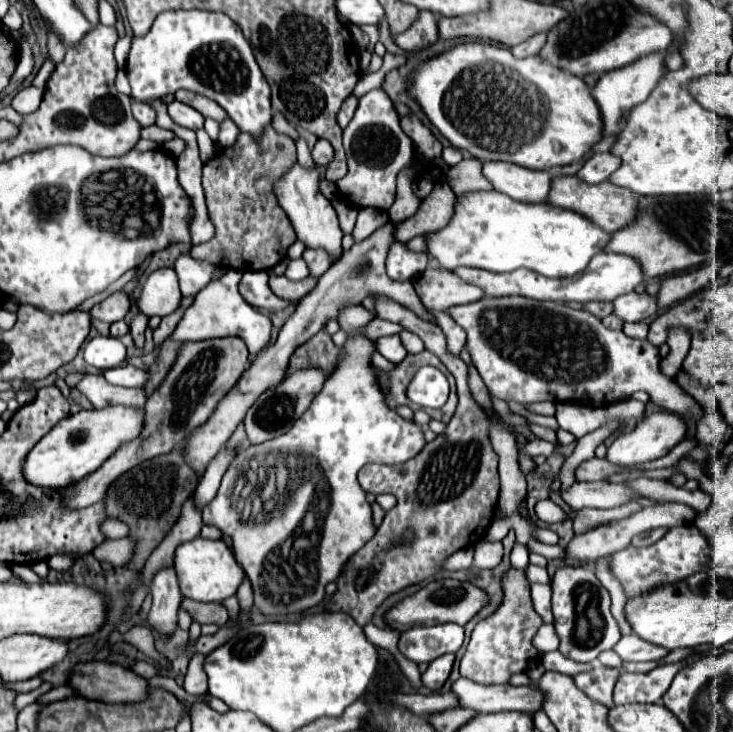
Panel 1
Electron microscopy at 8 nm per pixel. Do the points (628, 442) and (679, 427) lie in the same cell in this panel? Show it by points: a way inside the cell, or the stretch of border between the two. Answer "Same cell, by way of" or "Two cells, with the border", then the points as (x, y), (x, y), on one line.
Same cell, by way of (661, 442)

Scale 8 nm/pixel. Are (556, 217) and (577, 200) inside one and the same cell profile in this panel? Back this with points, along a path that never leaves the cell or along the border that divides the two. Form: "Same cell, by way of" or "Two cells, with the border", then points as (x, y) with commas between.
Two cells, with the border (547, 202), (555, 207), (562, 207), (575, 211), (575, 213), (580, 213), (583, 217), (588, 217), (589, 221), (598, 225), (607, 233), (612, 234)

